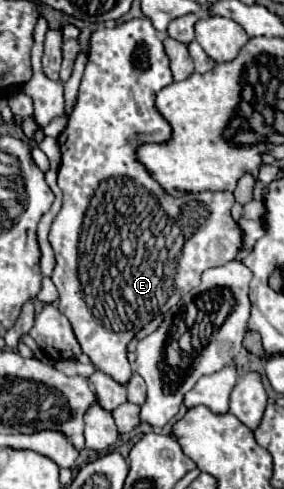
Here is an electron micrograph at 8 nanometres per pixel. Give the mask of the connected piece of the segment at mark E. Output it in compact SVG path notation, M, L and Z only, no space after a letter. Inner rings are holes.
M131 20L114 28L99 24L91 36L89 62L81 78L77 102L65 130L57 138L61 148L57 184L63 192L63 206L53 220L49 244L57 260L51 280L59 292L59 312L69 318L81 350L91 358L95 368L121 384L127 384L133 374L125 350L135 332L155 316L171 310L183 294L199 284L203 270L233 260L243 244L243 232L231 218L231 206L235 204L231 192L187 192L187 196L171 196L135 160L139 144L171 140L171 126L155 108L157 92L171 82L169 58L151 20ZM103 182L107 182L107 192L101 194L101 210L87 210L95 190Z

